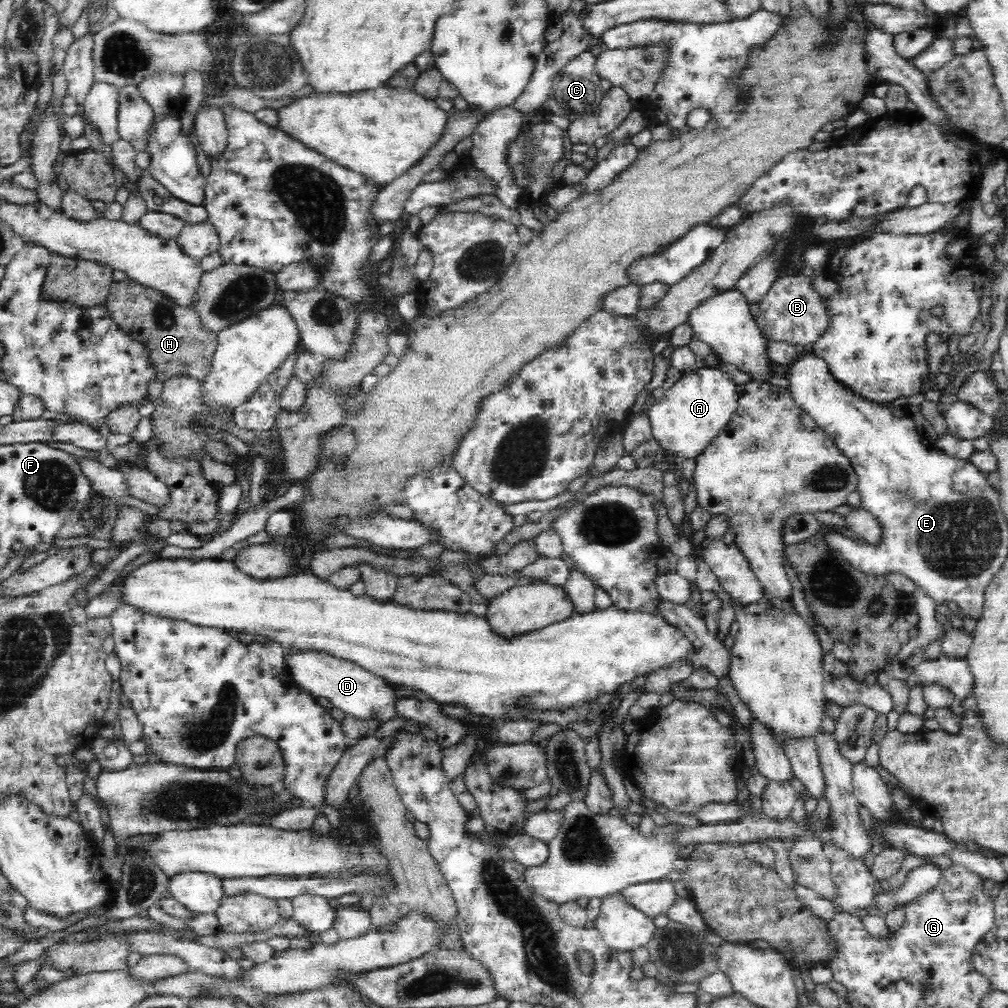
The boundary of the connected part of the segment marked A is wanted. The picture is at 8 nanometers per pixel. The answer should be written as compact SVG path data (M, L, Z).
M704 366L690 373L683 373L674 386L658 392L655 403L647 408L653 438L661 445L663 452L669 451L670 455L677 458L678 461L695 458L712 442L712 438L718 436L725 424L728 424L737 409L738 399L737 382L722 368Z

